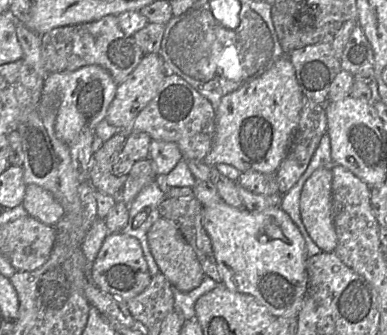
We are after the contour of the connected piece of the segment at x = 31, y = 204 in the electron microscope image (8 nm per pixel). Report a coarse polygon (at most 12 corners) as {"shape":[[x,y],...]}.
{"shape":[[36,184],[26,186],[22,205],[50,226],[64,215],[54,196]]}

